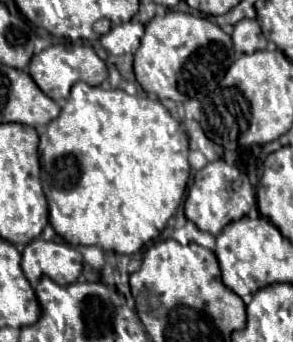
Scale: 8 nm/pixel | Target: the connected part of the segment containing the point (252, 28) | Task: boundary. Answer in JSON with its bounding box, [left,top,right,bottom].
[231,19,267,53]

